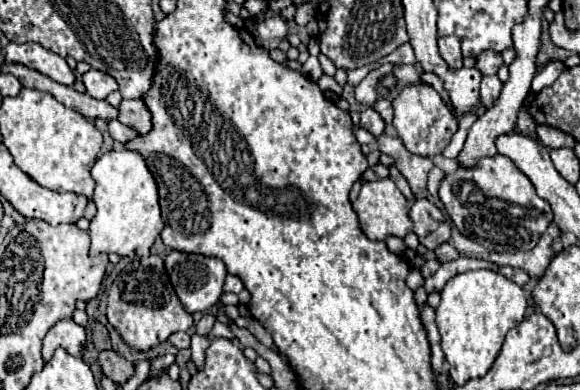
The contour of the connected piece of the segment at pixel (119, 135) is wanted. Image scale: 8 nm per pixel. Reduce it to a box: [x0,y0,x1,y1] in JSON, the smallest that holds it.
[108,121,140,145]

